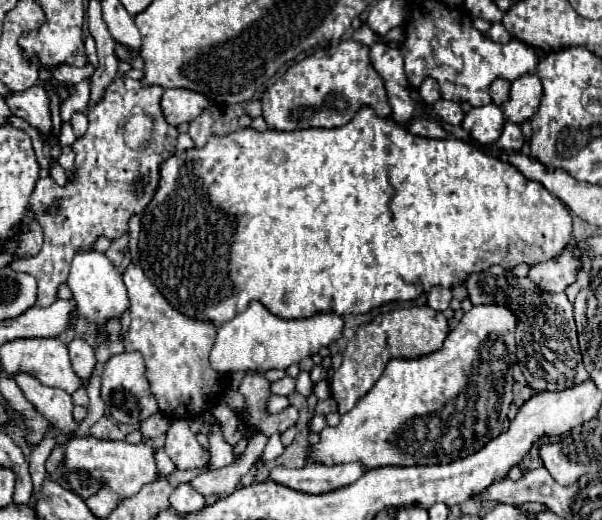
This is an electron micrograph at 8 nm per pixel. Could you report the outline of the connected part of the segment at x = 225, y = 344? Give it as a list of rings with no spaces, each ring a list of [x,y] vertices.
[[[252,301],[244,313],[218,327],[216,343],[210,351],[210,365],[218,373],[234,373],[246,369],[286,369],[300,363],[304,357],[312,357],[320,347],[328,347],[342,337],[344,319],[336,313],[314,313],[308,319],[280,319],[272,315],[262,303]]]

